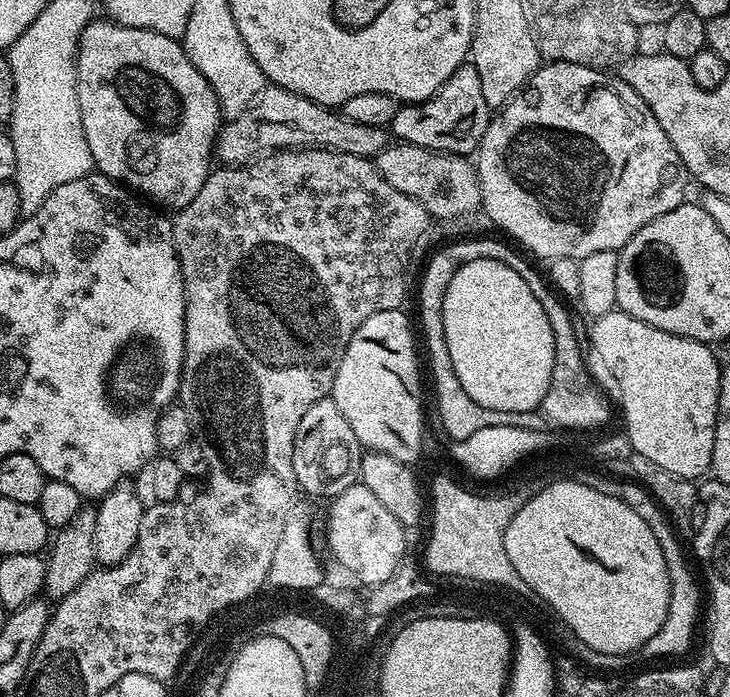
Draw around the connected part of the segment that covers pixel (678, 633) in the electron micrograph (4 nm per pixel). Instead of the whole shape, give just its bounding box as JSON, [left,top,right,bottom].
[620,478,702,662]

